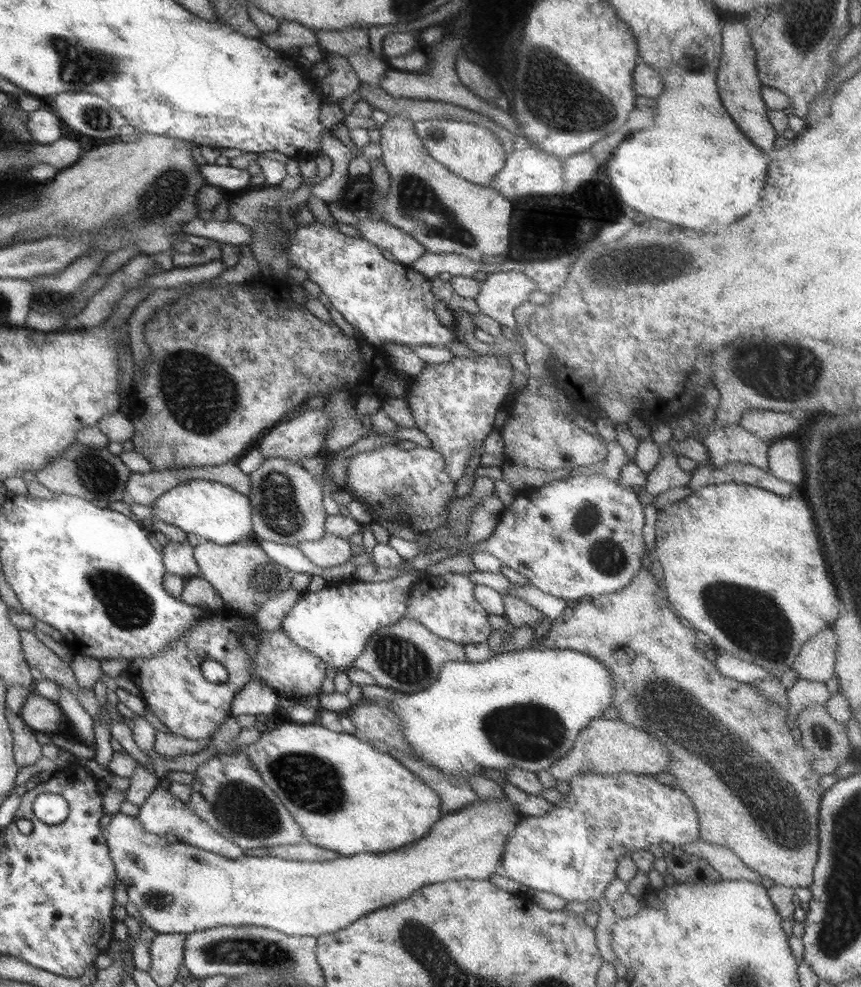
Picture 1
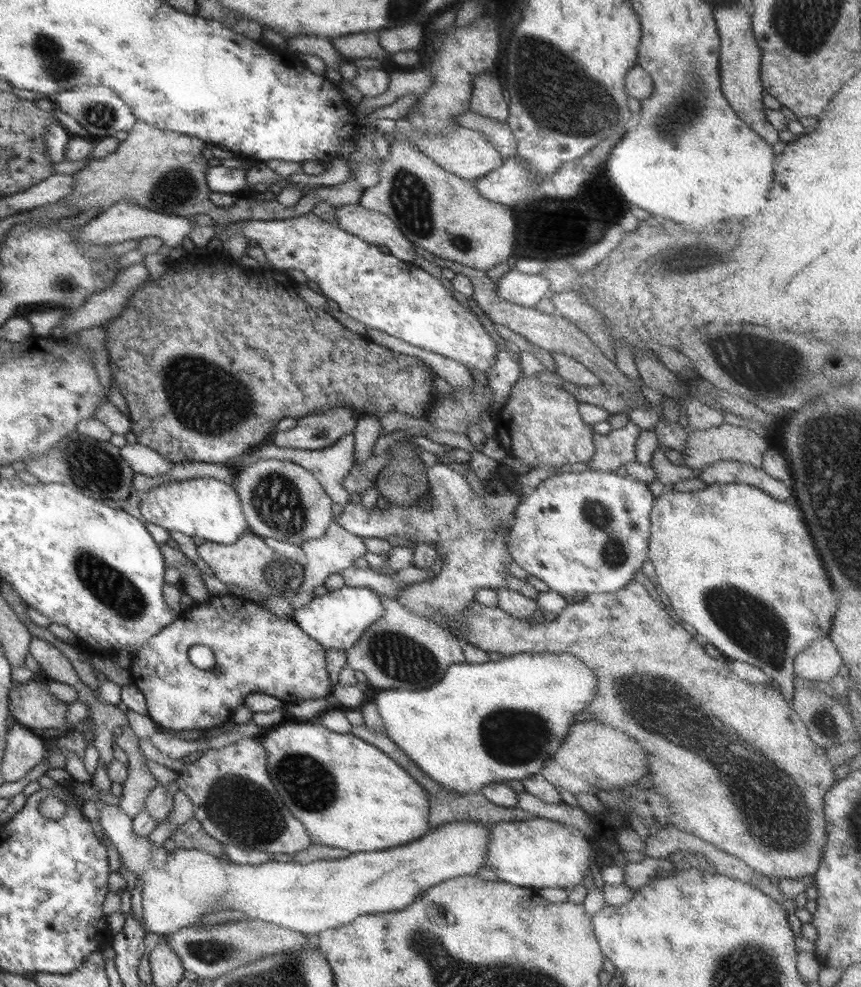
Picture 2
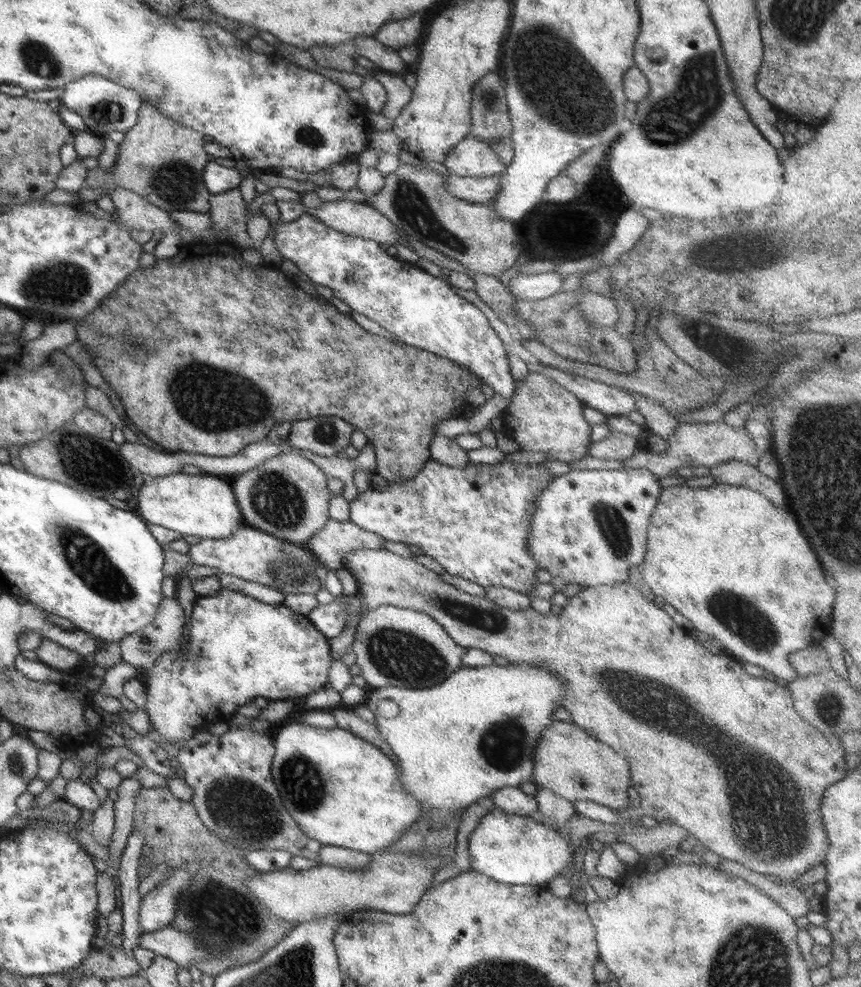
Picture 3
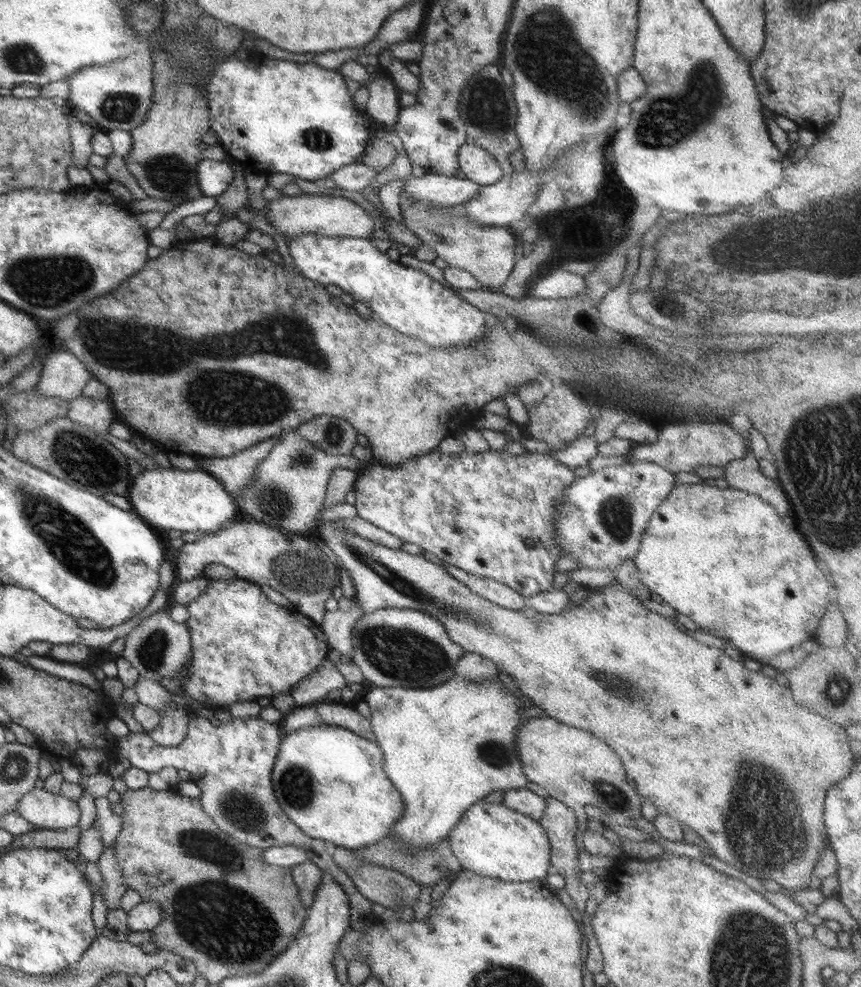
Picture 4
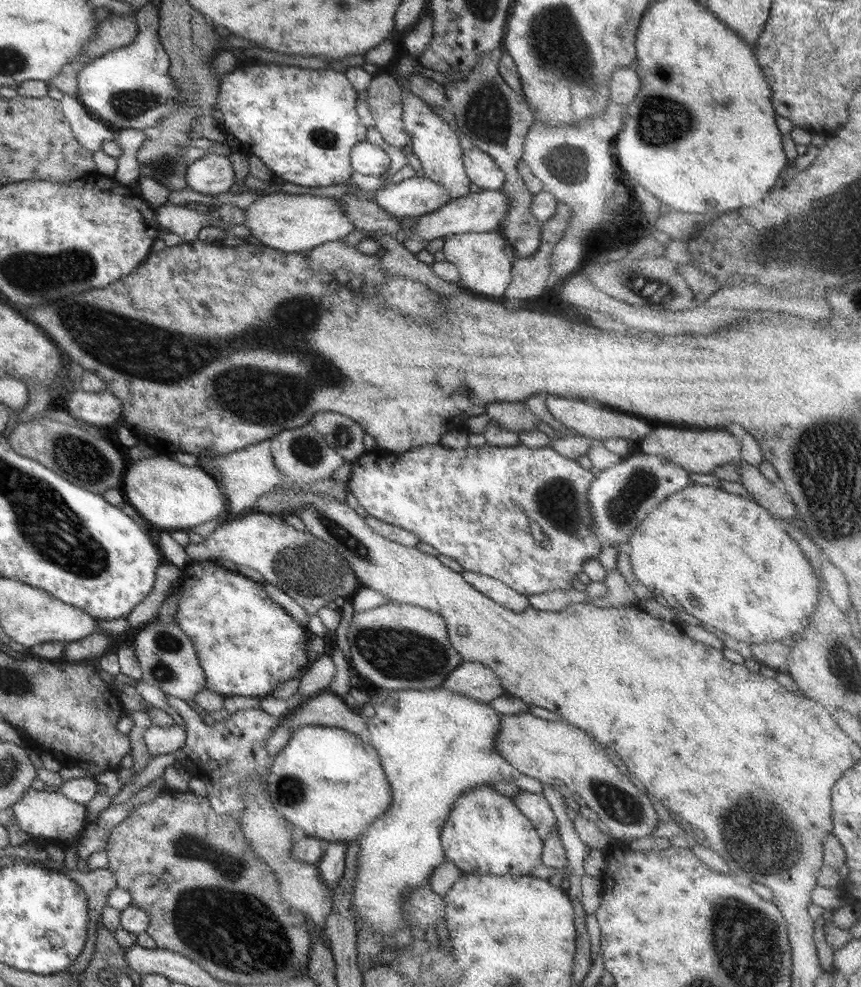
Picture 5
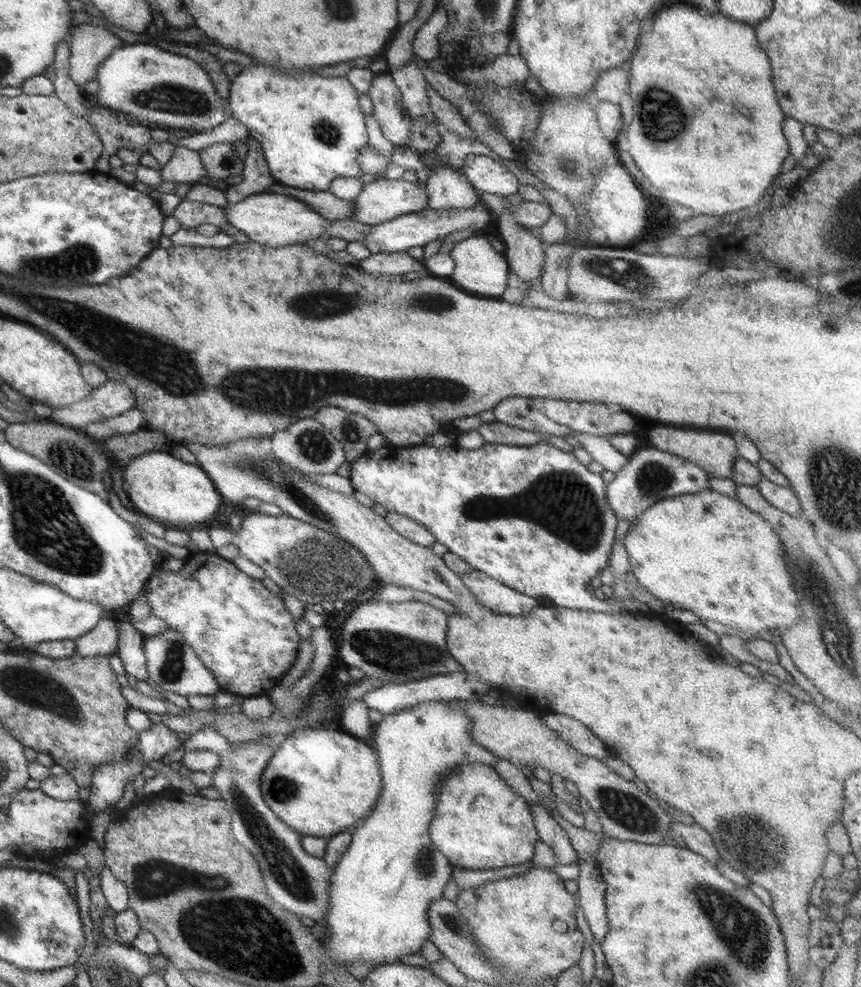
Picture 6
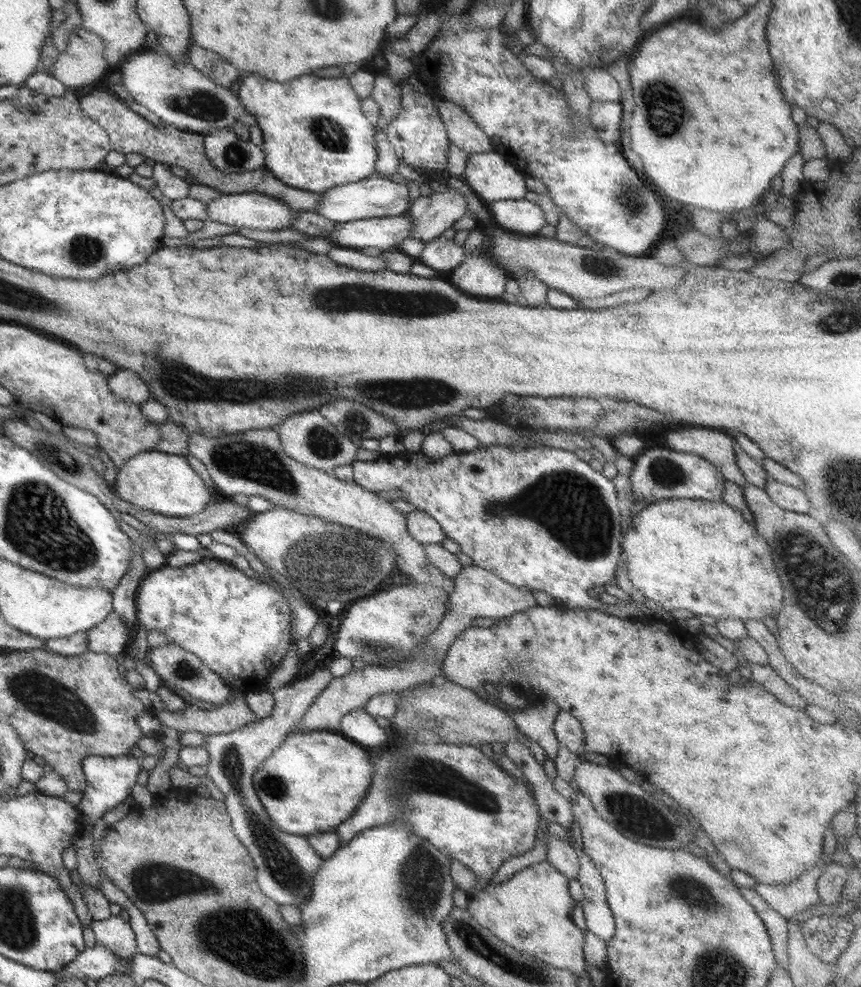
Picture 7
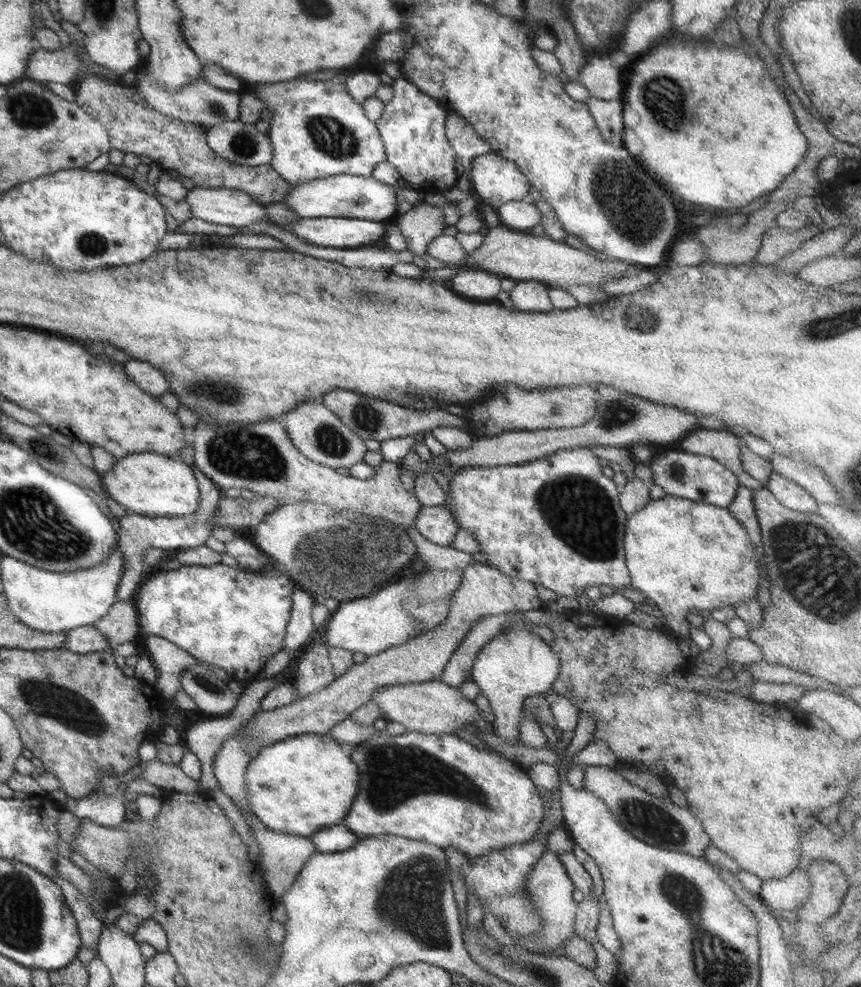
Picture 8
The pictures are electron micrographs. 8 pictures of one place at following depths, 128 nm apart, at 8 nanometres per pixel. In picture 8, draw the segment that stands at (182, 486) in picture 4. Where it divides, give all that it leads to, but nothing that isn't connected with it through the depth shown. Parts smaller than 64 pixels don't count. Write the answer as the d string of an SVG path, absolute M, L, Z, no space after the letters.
M141 452L119 458L111 470L100 475L100 481L109 498L139 516L182 516L195 512L199 504L198 485L191 467L161 454Z

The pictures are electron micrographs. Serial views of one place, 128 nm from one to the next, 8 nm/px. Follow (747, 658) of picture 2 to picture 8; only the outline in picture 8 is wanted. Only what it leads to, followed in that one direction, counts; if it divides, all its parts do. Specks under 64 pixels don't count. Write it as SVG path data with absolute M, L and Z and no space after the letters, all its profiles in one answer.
M665 496L660 500L649 501L641 510L630 514L626 519L626 527L624 530L624 564L630 576L630 584L634 586L645 597L649 598L655 604L656 610L654 613L663 615L662 620L674 632L678 639L688 637L688 624L685 619L685 612L693 609L713 610L722 606L735 606L740 602L748 602L757 596L757 588L759 588L759 580L761 580L761 572L759 572L759 562L755 556L756 548L753 543L746 537L747 533L741 526L741 523L728 511L727 508L716 507L704 502L693 502L677 497Z

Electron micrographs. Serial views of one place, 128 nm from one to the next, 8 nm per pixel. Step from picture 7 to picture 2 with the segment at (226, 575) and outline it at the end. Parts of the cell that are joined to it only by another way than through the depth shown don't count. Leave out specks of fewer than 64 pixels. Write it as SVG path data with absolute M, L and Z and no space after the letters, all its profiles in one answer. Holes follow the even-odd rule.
M233 594L211 596L207 602L193 604L135 651L127 671L132 684L145 698L146 715L162 732L219 728L231 718L235 706L243 704L247 694L267 694L283 704L296 704L326 698L332 692L325 671L325 650L301 632L291 616L277 618L259 603ZM191 645L209 647L215 659L214 668L220 672L218 676L213 669L199 670L189 662L187 653Z

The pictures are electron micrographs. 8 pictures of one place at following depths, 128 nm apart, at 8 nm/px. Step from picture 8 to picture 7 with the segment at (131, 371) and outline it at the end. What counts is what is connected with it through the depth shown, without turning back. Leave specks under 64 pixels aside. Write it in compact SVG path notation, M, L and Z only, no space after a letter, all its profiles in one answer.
M117 369L106 378L109 392L118 400L126 400L133 404L141 404L148 400L148 388L143 381L130 370Z

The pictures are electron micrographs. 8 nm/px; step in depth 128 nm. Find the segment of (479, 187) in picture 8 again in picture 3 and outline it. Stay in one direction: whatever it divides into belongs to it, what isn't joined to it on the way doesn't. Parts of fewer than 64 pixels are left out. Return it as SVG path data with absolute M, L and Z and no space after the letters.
M467 134L446 150L438 167L447 175L486 177L499 176L506 166L483 141Z

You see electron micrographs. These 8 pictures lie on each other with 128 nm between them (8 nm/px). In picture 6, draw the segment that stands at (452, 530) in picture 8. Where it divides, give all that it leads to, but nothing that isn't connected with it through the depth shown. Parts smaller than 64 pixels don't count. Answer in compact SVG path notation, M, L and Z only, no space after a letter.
M373 505L370 510L377 516L382 516L384 521L389 524L395 532L413 544L427 547L434 541L434 538L428 530L425 530L420 524L417 524L414 520L406 516L399 516L394 512L387 512L382 506L377 505Z

